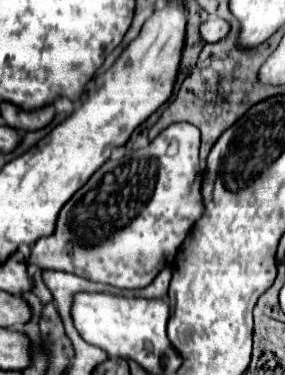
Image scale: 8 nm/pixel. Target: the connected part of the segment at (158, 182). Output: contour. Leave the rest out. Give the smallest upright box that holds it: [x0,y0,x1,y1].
[26,122,202,290]

